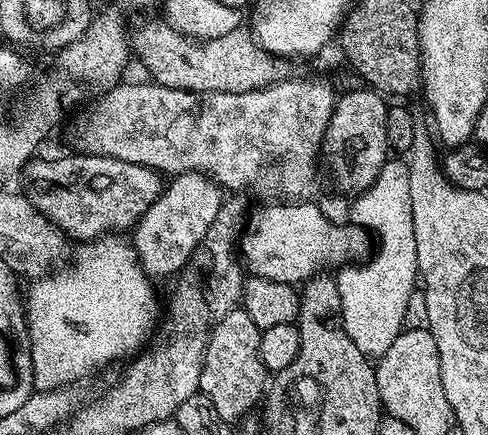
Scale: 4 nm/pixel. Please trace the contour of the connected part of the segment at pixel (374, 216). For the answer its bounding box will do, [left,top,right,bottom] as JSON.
[335,158,420,358]

